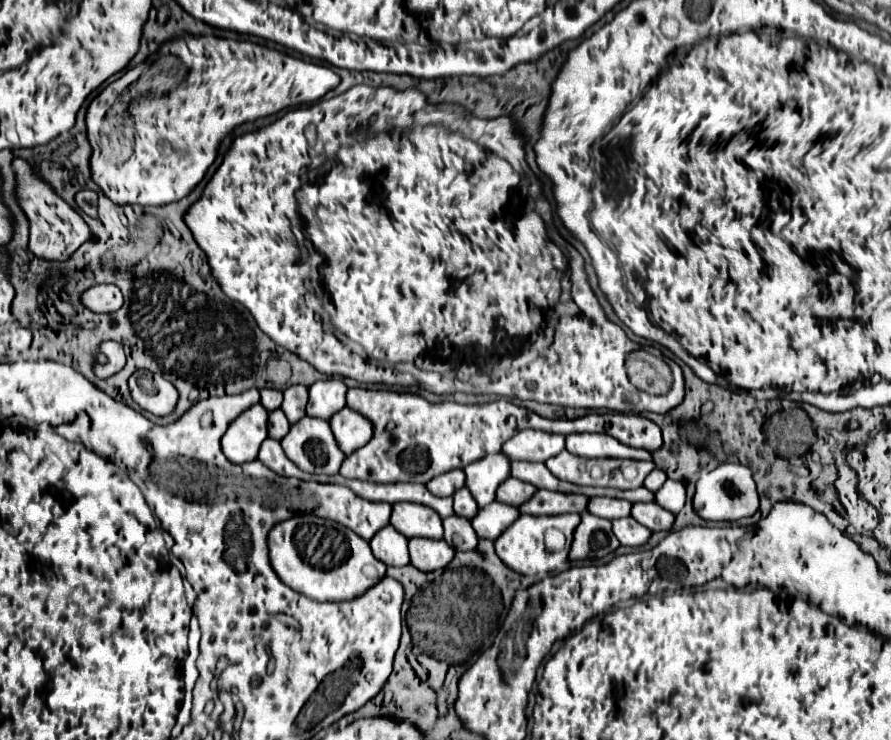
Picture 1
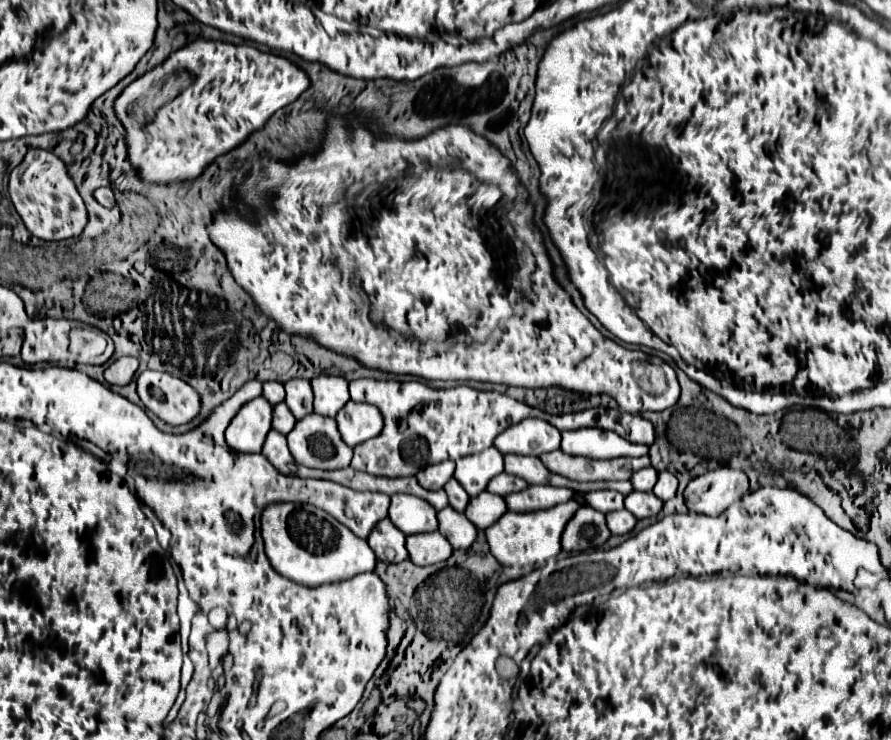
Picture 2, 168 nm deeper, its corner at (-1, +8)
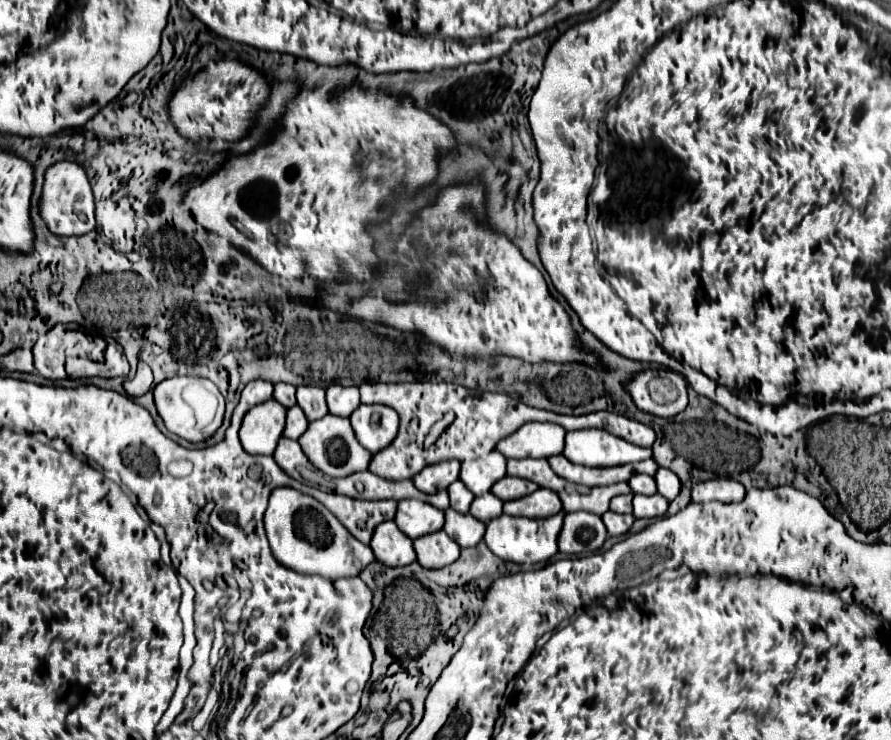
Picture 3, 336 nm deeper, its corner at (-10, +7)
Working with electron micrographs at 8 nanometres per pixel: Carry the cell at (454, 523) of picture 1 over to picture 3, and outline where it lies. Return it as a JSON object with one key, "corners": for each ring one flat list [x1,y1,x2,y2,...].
{"corners":[[447,508,443,530,461,548,469,548,469,546,477,546,481,542,483,532,485,532,485,524,481,520,473,518,471,514,459,514,459,512,453,512,453,508]]}

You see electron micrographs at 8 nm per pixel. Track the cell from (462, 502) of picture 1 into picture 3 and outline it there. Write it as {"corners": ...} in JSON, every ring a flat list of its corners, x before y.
{"corners":[[461,480,453,482,449,488,449,502,451,502,451,508,461,512,461,514,467,514,469,512,469,506,473,502,473,494,465,488,465,484,461,484]]}

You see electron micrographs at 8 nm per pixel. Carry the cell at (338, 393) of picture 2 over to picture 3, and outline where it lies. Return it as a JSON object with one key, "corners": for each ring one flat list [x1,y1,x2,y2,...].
{"corners":[[331,384,327,388,327,406,329,412,335,416,351,416,353,410,359,406,359,388,355,386,339,386]]}

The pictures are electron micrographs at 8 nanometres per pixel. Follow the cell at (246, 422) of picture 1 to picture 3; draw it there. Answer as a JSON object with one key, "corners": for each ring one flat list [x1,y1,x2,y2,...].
{"corners":[[267,400,259,406,253,406,239,430,241,444,249,454,273,454,283,428,285,428,287,408,277,404,277,400]]}

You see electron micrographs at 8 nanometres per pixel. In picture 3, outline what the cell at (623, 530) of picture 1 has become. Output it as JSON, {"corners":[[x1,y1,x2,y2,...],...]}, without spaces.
{"corners":[[605,512,601,516,601,520,605,522,605,528,607,528,607,534,609,536,621,536,621,534,627,534,631,524,633,524,633,516,631,514,615,514,615,512]]}

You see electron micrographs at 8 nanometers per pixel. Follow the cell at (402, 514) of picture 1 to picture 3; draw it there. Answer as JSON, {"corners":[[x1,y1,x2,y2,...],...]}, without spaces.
{"corners":[[401,500,395,522,403,534,415,540,419,536,439,532,444,526,445,512,421,500]]}

